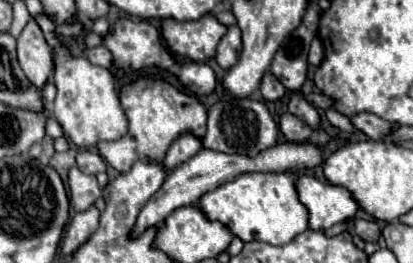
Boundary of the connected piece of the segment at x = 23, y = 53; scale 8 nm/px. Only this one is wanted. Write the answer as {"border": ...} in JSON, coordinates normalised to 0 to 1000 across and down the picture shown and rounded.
{"border":[[[85,72],[61,95],[51,141],[41,148],[41,217],[70,308],[90,331],[104,331],[128,278],[128,224],[104,118]]]}

